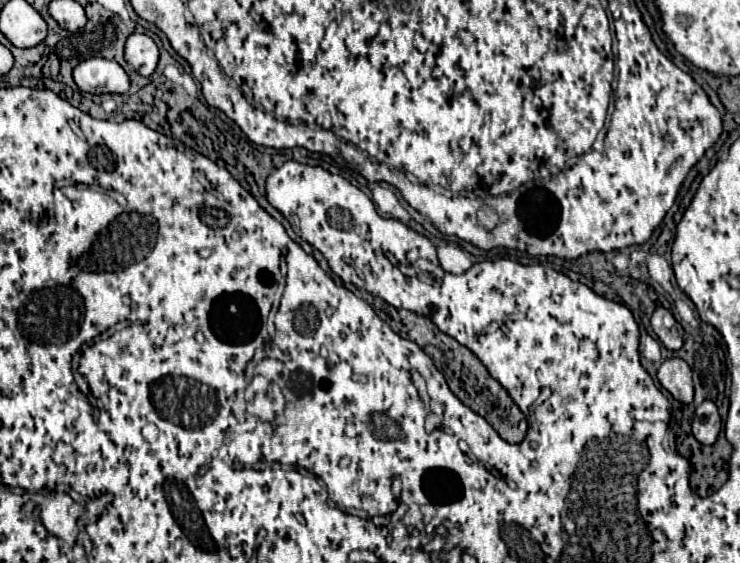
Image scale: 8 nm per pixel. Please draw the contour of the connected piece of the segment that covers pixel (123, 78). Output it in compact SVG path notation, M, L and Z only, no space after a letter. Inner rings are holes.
M88 58L74 68L74 82L82 92L90 94L124 94L128 90L128 74L124 68L106 58Z

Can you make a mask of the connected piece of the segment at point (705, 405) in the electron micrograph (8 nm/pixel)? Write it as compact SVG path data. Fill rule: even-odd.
M704 400L694 414L694 422L692 422L694 438L704 446L712 446L718 438L720 428L722 428L722 420L716 404L710 400Z

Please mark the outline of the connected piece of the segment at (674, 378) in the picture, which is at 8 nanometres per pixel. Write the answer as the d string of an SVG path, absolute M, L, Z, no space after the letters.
M680 358L666 360L658 368L658 380L678 402L690 404L694 400L692 370L688 368L688 364L684 360L680 360Z

